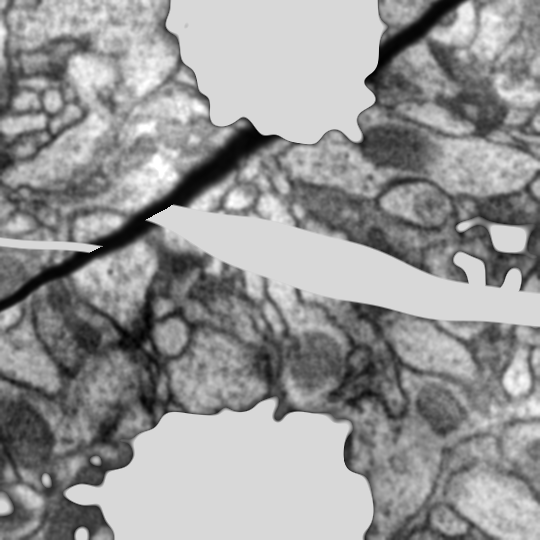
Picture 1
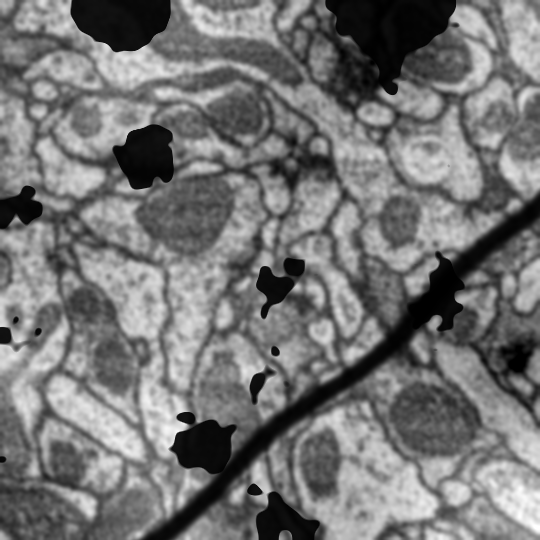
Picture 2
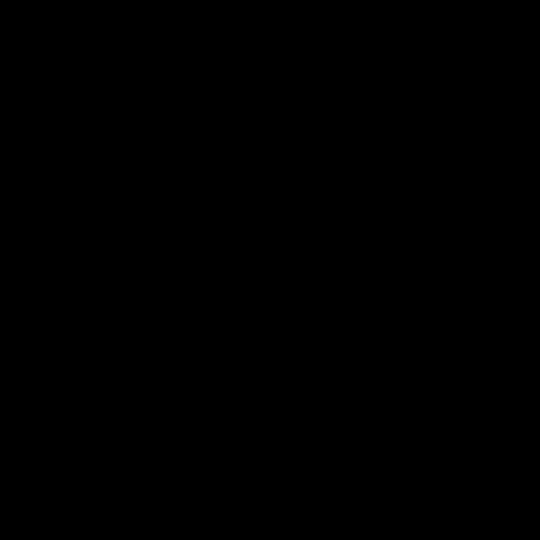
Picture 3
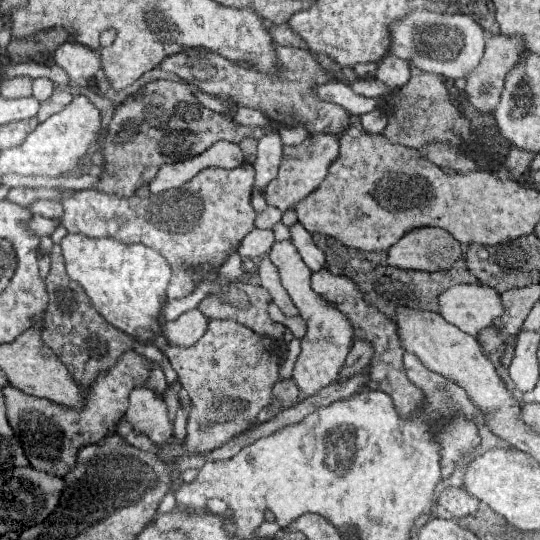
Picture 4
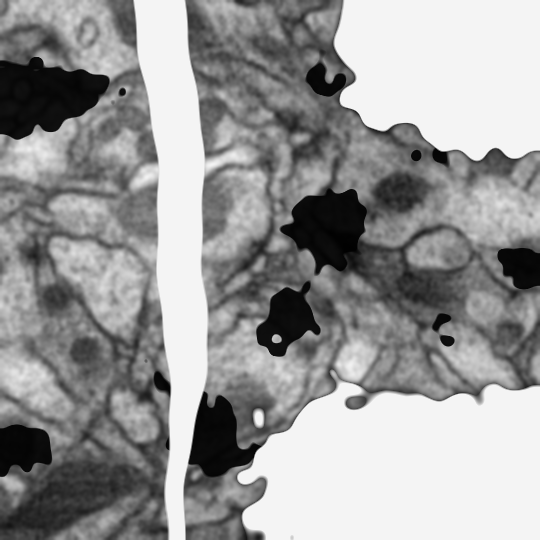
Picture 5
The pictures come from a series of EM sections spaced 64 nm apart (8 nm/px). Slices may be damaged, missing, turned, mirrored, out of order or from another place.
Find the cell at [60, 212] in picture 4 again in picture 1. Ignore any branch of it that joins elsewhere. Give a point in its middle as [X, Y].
[48, 217]

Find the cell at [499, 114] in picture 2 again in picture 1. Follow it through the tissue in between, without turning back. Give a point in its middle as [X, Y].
[500, 23]

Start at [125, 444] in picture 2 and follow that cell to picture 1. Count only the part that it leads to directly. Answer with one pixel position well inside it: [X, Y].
[19, 354]

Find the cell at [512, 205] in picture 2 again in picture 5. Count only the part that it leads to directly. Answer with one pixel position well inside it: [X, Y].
[523, 171]

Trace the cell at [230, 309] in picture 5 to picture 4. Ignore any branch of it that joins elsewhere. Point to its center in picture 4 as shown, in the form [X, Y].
[192, 325]

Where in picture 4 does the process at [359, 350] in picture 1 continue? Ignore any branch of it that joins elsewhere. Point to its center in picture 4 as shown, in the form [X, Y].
[358, 358]

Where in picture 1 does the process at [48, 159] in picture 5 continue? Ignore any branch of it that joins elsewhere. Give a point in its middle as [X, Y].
[94, 76]

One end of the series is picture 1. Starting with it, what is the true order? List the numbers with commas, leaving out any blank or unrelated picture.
1, 4, 5, 2

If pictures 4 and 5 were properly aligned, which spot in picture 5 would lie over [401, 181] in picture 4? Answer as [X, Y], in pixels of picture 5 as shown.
[410, 180]

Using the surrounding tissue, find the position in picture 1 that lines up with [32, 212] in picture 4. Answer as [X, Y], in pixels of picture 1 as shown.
[43, 226]

